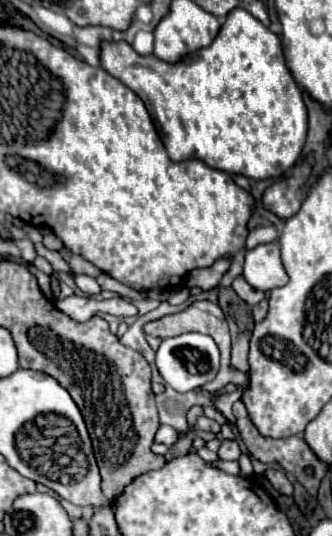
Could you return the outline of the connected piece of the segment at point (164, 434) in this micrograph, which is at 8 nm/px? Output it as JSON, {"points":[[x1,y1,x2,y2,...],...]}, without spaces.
{"points":[[161,425,159,431,155,433,155,443,163,443,163,445,167,445,167,447,171,447,177,439,179,439,177,431,175,431,173,427,169,427,169,425]]}

